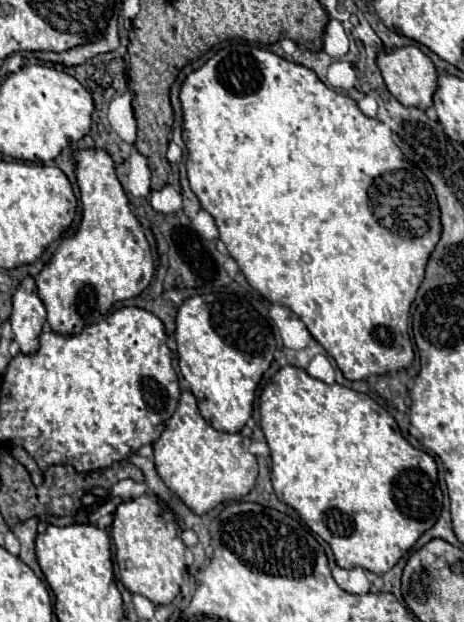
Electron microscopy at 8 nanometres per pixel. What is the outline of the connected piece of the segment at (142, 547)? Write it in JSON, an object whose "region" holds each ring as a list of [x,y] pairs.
{"region":[[[142,495],[118,505],[114,513],[112,539],[116,545],[116,561],[120,581],[130,593],[148,597],[154,605],[170,605],[180,593],[186,573],[186,545],[176,517],[158,501],[156,495]]]}

